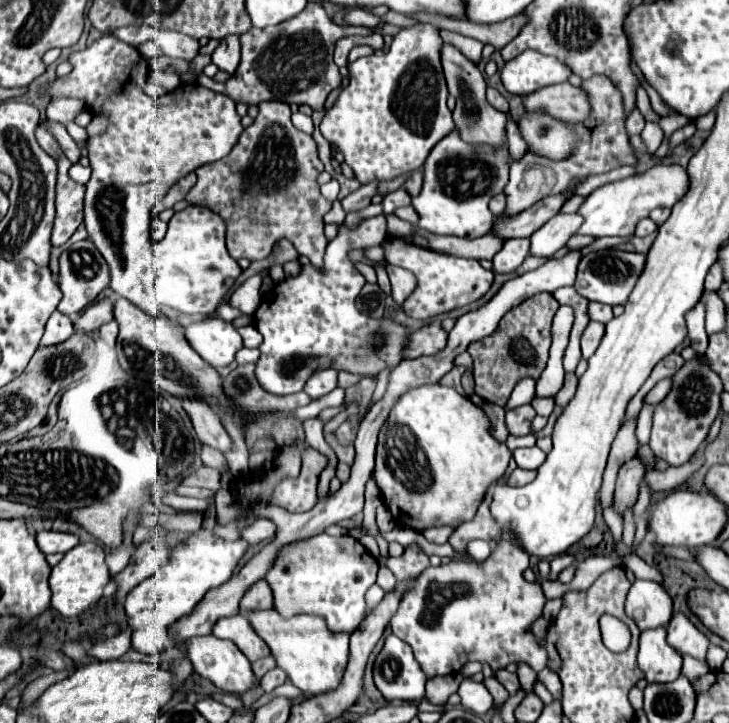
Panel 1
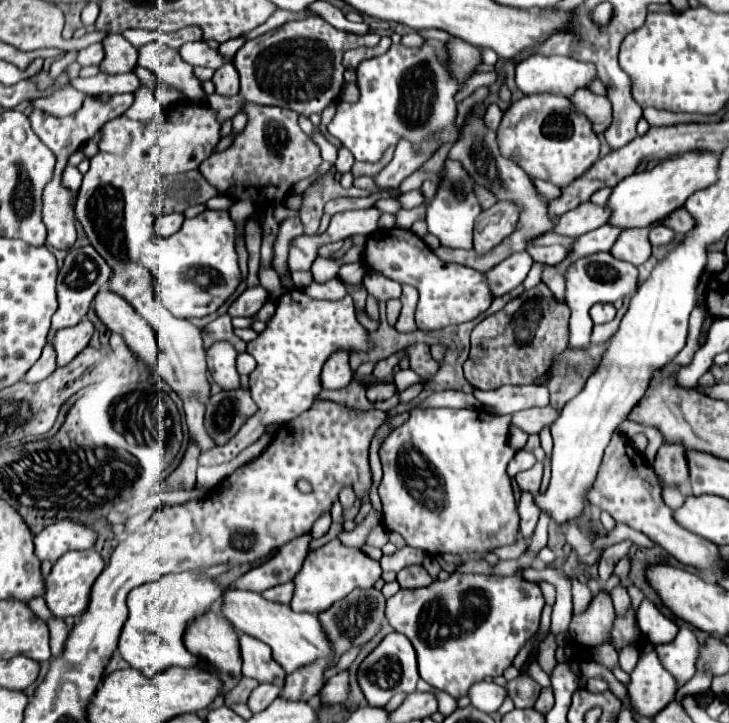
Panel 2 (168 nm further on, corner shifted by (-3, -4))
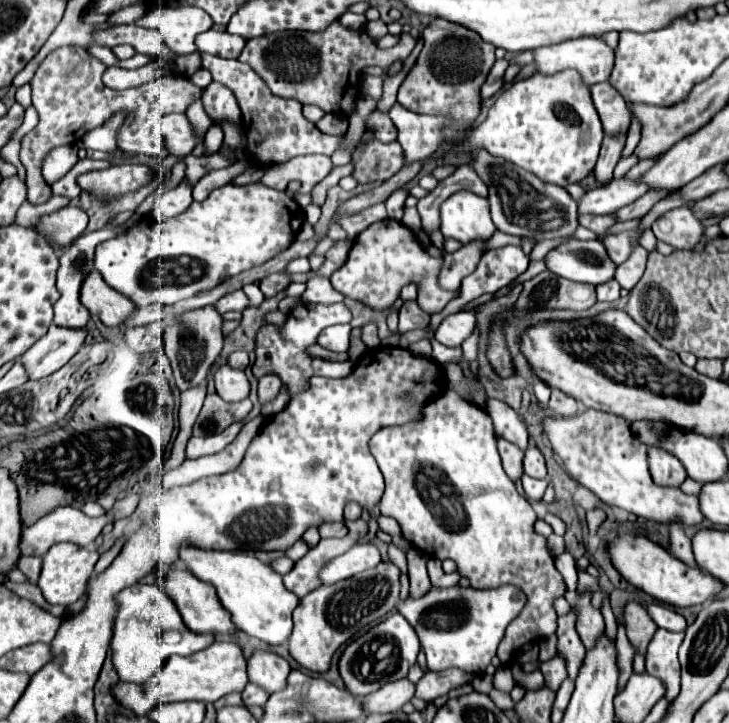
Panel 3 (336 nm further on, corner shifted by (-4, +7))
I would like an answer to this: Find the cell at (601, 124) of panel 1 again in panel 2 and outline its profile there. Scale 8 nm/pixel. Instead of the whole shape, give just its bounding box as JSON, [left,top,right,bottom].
[474,201,520,255]

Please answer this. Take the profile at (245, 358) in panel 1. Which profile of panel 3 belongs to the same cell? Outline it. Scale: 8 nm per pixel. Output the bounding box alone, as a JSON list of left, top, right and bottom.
[227,350,249,368]

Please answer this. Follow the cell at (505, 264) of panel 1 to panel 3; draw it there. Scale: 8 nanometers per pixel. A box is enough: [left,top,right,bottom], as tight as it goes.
[429,246,529,332]

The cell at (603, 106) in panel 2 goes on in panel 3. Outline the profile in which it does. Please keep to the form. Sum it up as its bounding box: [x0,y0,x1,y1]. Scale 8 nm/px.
[589,82,631,134]

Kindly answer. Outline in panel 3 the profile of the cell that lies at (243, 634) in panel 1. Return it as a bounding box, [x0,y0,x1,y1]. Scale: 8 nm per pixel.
[247,648,291,694]

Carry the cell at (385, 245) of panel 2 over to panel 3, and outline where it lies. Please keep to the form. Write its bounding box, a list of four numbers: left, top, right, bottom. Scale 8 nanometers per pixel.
[331,220,459,314]

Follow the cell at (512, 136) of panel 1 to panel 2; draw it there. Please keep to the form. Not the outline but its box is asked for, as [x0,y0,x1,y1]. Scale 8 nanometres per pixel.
[533,179,560,200]

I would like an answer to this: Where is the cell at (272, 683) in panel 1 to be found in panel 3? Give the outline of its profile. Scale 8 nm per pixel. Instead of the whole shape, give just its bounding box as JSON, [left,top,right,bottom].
[243,682,269,706]

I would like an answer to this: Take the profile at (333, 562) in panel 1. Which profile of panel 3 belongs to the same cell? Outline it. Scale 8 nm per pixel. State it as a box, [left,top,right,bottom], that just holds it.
[319,544,381,586]

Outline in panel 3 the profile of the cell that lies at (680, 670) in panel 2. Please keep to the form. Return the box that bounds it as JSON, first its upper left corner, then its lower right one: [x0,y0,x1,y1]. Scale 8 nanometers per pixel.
[647,628,683,700]

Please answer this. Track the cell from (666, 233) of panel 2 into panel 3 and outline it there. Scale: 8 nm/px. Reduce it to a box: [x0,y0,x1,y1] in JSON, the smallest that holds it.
[653,206,703,250]

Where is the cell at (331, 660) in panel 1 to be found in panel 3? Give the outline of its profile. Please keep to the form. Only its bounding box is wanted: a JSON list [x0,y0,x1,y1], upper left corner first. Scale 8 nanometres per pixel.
[181,548,299,646]

